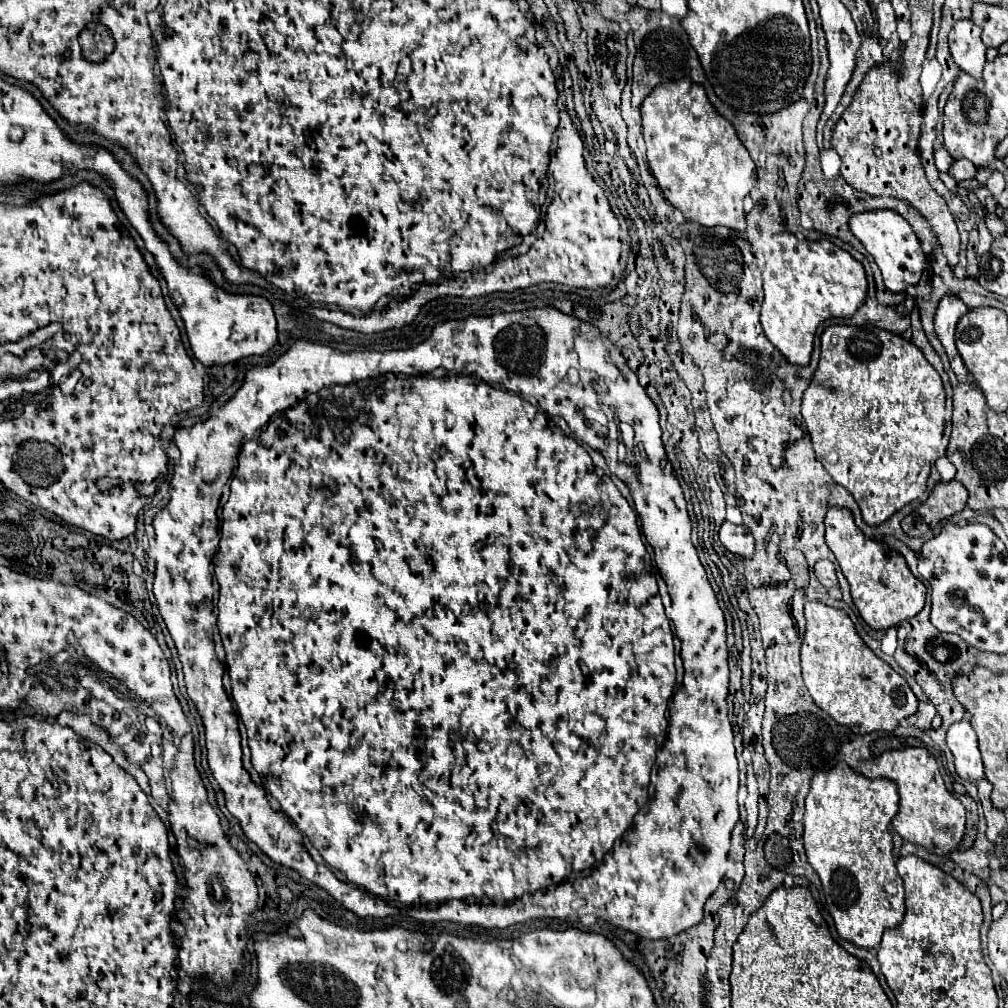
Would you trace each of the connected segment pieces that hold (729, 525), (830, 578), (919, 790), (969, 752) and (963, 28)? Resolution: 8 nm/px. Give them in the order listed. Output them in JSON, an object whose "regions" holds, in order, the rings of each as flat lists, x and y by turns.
{"regions":[[[725,520,721,524,719,538,721,538,721,544,727,550,731,550,733,554,737,554,737,556,749,558,749,554,755,552,753,536,751,536,751,532,749,532,749,528,745,524,733,524,733,522]],[[819,560,813,568,817,580,825,586,825,588,833,588,837,586,837,574,835,574,835,566,831,560]],[[927,748,887,750,875,760,865,762,861,766,861,774,867,778,889,778,897,782,899,812,891,820,891,826,903,840,925,846,941,856,957,850,964,835,966,811,962,803,945,788,937,760]],[[967,718,949,726,947,746,955,756,955,770,963,780,975,782,983,778,983,760,977,748,977,736]],[[959,20,951,32,949,32,949,48,955,64,971,74,973,78,979,78,983,66,985,66,985,46,979,38,979,28,971,20]]]}

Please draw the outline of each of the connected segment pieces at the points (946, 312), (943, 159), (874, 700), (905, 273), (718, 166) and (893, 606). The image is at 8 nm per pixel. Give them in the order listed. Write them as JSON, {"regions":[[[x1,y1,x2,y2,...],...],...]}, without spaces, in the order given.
{"regions":[[[953,294,943,296,943,300,939,302,939,308,935,312,935,334,939,338,939,342,943,344,947,358,951,362,951,370,957,374,959,382,971,382,971,376,967,372,967,368,963,366,963,360,959,358,959,352,955,348,955,326,959,322,959,318,967,312,967,306]],[[935,146,933,150,933,158,935,158,935,166,939,172,947,172,951,166,951,156,947,154,945,146]],[[807,602,805,618,807,618,807,626,805,626,805,636,801,644,803,680,815,704,819,704,821,710,825,710,837,724,849,726,855,734,867,734,873,730,891,732,903,718,917,712,917,698,911,692,909,684,887,662,877,658,865,646,865,642,855,632,855,626,845,614,845,610,837,610,821,602]],[[875,210,853,214,849,220,851,232,861,240,865,250,875,258,883,274,883,282,891,292,903,292,907,286,915,286,921,280,925,256,921,252,921,242,917,240,911,226,893,210]],[[681,78,675,82,657,84,651,94,641,104,641,134,645,140,645,158,649,164,651,174,659,182,661,192,665,198,687,218,699,222,701,226,727,226,731,230,745,230,745,212,743,212,743,198,751,192,753,184,757,182,755,164,741,144,735,128,727,122,709,102,703,86,695,84,691,78]],[[837,506,831,508,825,516,825,528,827,528,825,542,829,550,835,554,841,572,851,586,851,596,861,618,871,628,887,630,921,612,925,604,927,588,919,578,911,574,911,570,905,564,905,558,897,550,867,538,855,526,853,514,847,508,837,508]]]}

